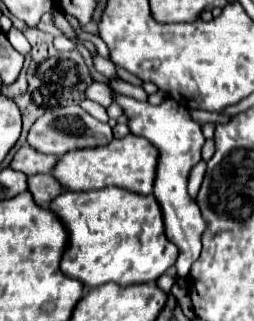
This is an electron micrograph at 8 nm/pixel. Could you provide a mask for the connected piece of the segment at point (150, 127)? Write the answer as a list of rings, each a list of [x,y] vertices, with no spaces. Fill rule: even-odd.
[[[115,94],[115,102],[129,116],[131,132],[147,138],[159,150],[159,166],[157,166],[157,180],[155,180],[153,194],[159,200],[163,210],[167,238],[179,248],[179,258],[175,262],[177,276],[185,278],[191,270],[191,264],[201,254],[201,248],[203,248],[201,234],[207,228],[205,220],[201,218],[201,210],[197,202],[187,194],[187,176],[189,176],[189,170],[201,160],[201,148],[205,144],[205,136],[201,132],[201,126],[191,118],[189,110],[179,102],[173,102],[173,98],[167,98],[159,106],[153,106],[149,102],[139,102],[135,98]]]

